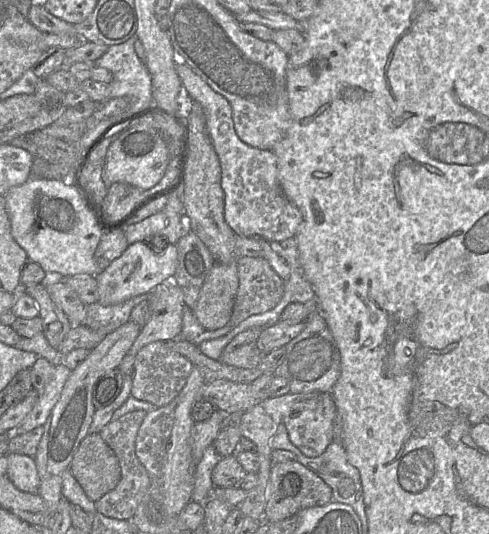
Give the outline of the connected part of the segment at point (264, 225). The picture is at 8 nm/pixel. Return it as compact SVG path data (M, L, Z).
M178 58L176 72L182 83L183 96L199 104L205 114L207 131L221 167L226 223L236 235L245 237L278 242L294 238L302 215L280 186L275 154L271 150L255 148L241 141L234 129L229 102Z

